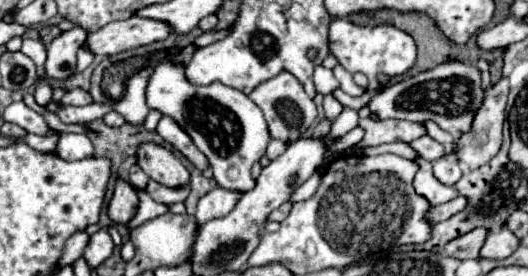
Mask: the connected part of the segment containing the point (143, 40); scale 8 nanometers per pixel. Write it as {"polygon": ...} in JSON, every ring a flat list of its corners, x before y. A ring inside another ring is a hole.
{"polygon":[[131,16,129,20,111,22,97,32,91,32,83,46,99,56,113,56,131,48,139,48,157,40,165,40,169,36,169,24,159,20,147,20,139,16]]}

